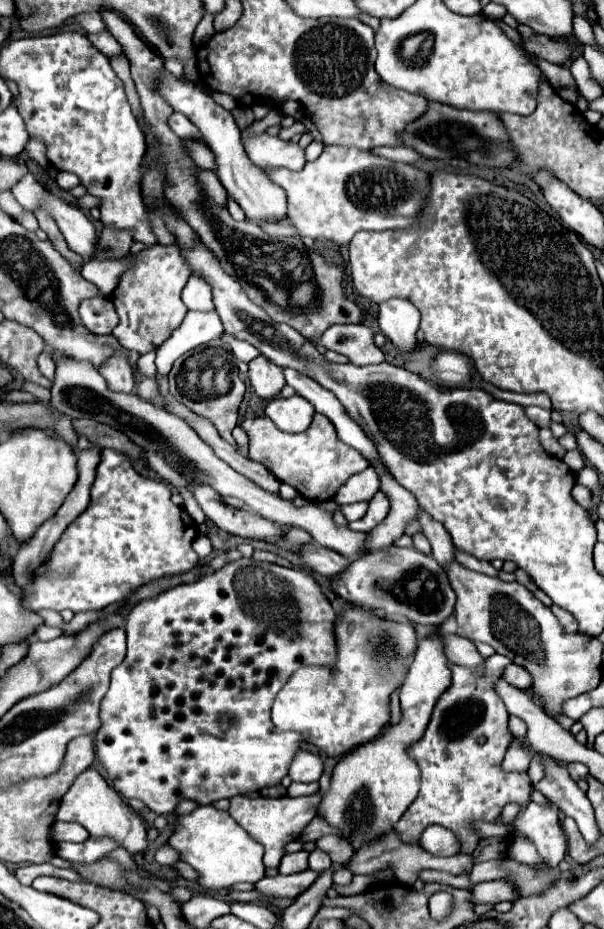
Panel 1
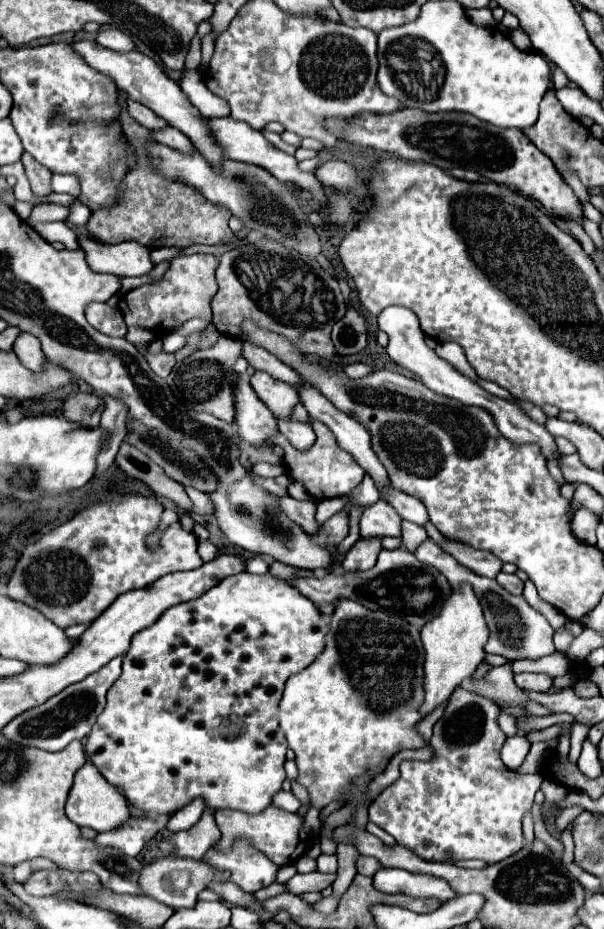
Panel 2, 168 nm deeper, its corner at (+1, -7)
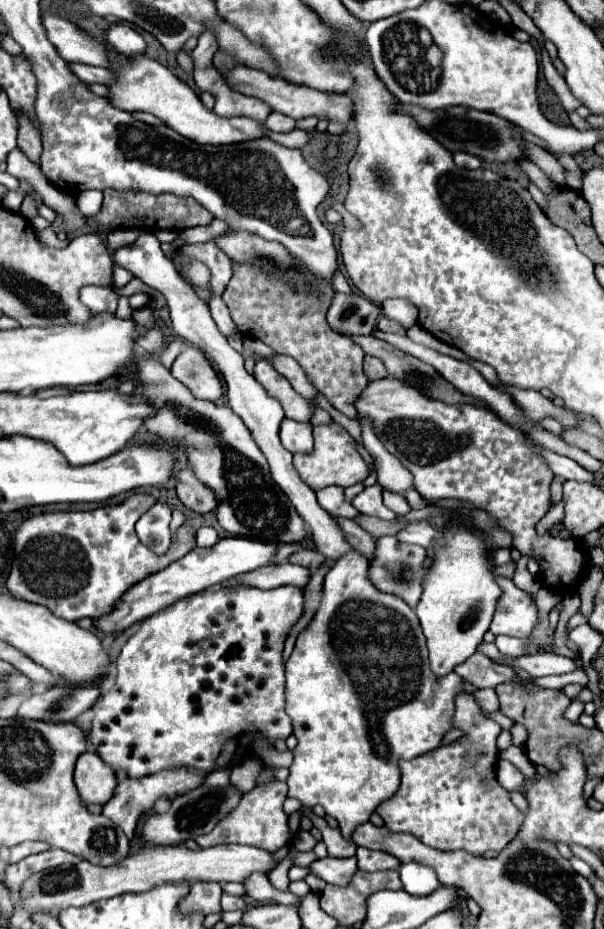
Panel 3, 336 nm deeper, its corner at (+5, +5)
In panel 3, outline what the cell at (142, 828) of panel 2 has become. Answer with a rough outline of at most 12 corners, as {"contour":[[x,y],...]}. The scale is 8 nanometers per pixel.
{"contour":[[192,767],[124,779],[104,805],[128,839],[138,815],[162,795],[172,799],[204,783]]}

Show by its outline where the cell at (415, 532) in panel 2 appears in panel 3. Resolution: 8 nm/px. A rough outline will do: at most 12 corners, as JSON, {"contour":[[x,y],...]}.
{"contour":[[384,491],[384,503],[400,517],[410,511],[402,495]]}

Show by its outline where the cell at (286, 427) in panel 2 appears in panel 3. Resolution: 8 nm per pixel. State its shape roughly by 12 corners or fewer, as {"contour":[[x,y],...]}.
{"contour":[[284,419],[282,445],[290,453],[314,447],[310,423]]}

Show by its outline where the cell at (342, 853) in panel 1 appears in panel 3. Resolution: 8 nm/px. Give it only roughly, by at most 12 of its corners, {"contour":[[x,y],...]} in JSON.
{"contour":[[358,847],[358,869],[390,871],[400,861],[384,851]]}

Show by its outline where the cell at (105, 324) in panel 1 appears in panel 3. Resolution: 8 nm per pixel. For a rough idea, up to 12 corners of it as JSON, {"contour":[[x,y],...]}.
{"contour":[[82,287],[80,299],[92,313],[114,313],[112,287]]}

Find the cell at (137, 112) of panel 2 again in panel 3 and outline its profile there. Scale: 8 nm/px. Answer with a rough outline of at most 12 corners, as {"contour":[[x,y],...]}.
{"contour":[[70,63],[70,71],[84,83],[110,85],[110,69],[84,63]]}

